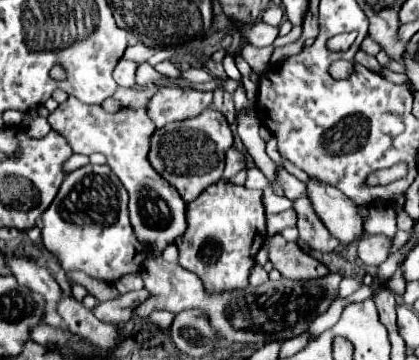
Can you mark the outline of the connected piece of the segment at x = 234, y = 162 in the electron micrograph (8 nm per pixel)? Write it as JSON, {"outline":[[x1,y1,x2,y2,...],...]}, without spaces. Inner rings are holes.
{"outline":[[232,147,232,149,226,153,226,167,224,167,224,175,222,175,222,179,224,179,224,181,232,179,232,177,236,175,236,171,244,169,244,165,246,165,244,155,242,155,238,149]]}

